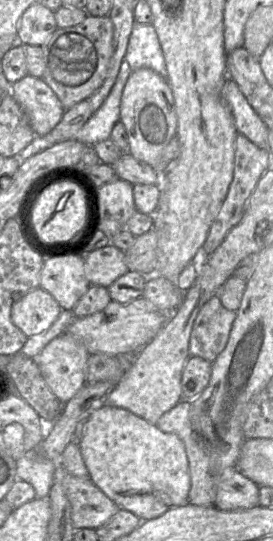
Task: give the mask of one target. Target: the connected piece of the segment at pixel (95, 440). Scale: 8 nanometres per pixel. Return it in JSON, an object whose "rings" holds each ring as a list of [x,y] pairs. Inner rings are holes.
{"rings":[[[101,403],[89,415],[79,448],[90,480],[120,509],[138,516],[140,524],[141,520],[155,519],[189,503],[191,479],[188,457],[184,443],[176,434],[162,432],[157,425],[126,409]]]}

